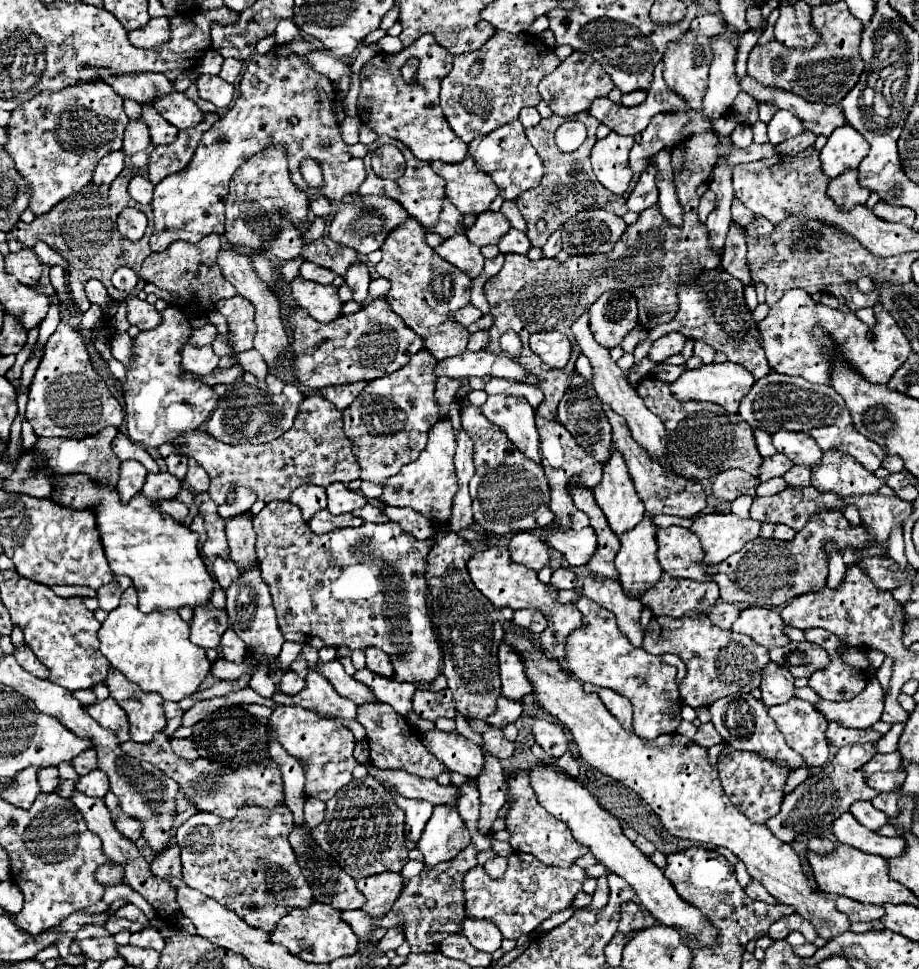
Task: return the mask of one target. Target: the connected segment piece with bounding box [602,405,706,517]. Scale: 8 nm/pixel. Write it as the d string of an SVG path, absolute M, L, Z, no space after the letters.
M602 405L602 411L606 413L606 417L608 417L608 421L614 429L614 437L612 437L614 447L616 447L616 451L622 453L622 457L628 465L630 477L634 481L636 493L644 501L646 511L650 515L660 515L660 513L678 515L678 517L696 517L696 515L700 515L706 509L706 495L704 495L700 483L696 483L692 479L686 479L686 477L680 477L680 475L664 473L664 467L658 461L654 461L640 445L636 445L636 441L632 441L632 435L628 433L628 427L626 427L626 421L618 413L614 413L610 409L610 405Z

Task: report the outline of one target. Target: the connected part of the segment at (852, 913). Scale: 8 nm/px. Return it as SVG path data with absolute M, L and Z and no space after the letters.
M838 897L836 899L836 907L838 907L838 911L848 915L850 923L856 923L856 921L876 921L876 919L884 917L884 909L882 907L856 903L856 901L848 899L848 897Z

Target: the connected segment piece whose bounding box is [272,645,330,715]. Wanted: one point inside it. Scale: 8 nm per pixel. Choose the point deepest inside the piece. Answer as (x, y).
(316, 697)

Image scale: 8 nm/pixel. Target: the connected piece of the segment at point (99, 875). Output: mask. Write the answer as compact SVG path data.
M102 865L96 871L96 879L102 885L114 885L114 883L118 883L122 879L122 869L120 869L120 865Z

